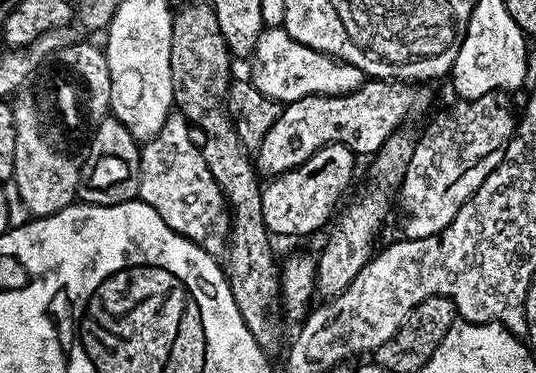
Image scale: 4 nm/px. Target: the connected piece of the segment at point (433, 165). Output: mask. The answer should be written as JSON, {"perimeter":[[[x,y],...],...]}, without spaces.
{"perimeter":[[[489,92],[475,100],[459,99],[458,104],[444,109],[426,129],[421,129],[400,189],[400,204],[402,200],[406,211],[405,239],[428,238],[444,231],[460,206],[500,166],[516,127],[516,112],[510,109],[510,100],[501,92]]]}

